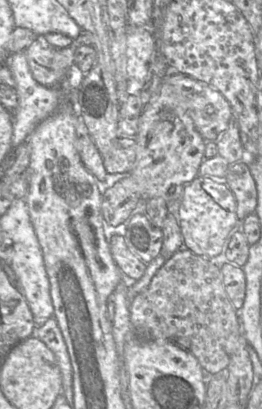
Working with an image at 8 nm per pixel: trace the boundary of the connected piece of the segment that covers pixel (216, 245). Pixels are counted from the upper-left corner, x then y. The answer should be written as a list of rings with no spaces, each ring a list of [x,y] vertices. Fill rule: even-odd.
[[[198,175],[185,186],[181,199],[170,206],[178,218],[183,247],[207,259],[221,253],[225,239],[238,226],[236,200],[224,179]]]

